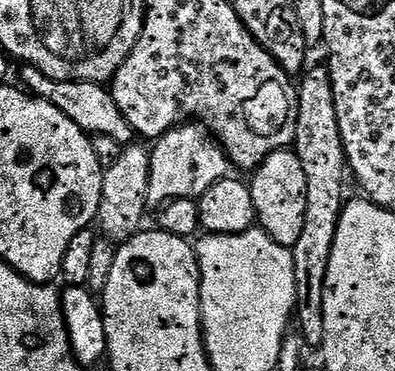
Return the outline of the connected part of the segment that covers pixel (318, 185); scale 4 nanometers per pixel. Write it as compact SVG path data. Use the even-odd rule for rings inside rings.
M327 65L316 66L301 82L296 96L296 141L294 149L302 160L302 172L306 172L306 225L298 244L291 247L294 260L294 284L296 285L296 309L294 322L309 347L324 345L324 289L326 272L330 264L330 252L334 248L334 236L338 228L340 211L346 205L344 198L344 174L346 159L344 145L338 128L338 112L334 108L334 88Z

